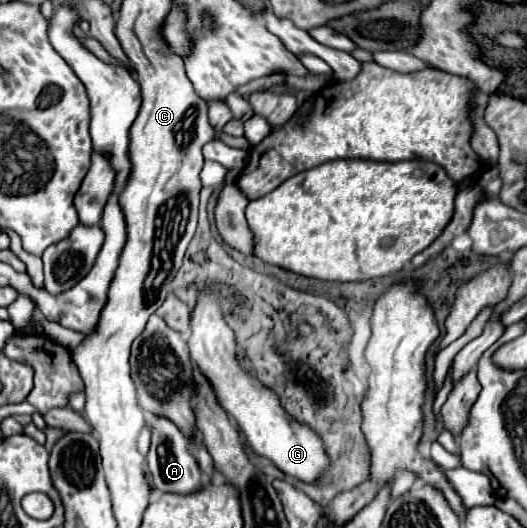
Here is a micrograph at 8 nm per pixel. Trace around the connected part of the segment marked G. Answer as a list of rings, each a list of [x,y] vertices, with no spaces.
[[[210,293],[200,297],[200,305],[192,311],[192,335],[188,349],[194,365],[208,379],[220,407],[232,417],[238,431],[244,435],[254,453],[270,459],[286,477],[294,477],[308,485],[318,485],[330,467],[330,457],[324,451],[322,437],[306,423],[292,419],[280,405],[278,395],[258,381],[238,359],[232,329],[220,317],[220,307]]]

